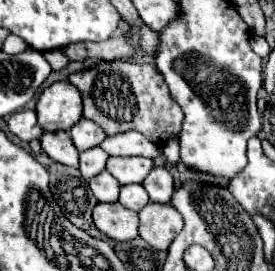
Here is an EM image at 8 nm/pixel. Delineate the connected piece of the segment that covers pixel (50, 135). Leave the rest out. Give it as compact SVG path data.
M46 132L40 138L42 150L58 164L78 168L78 150L72 146L68 132Z

